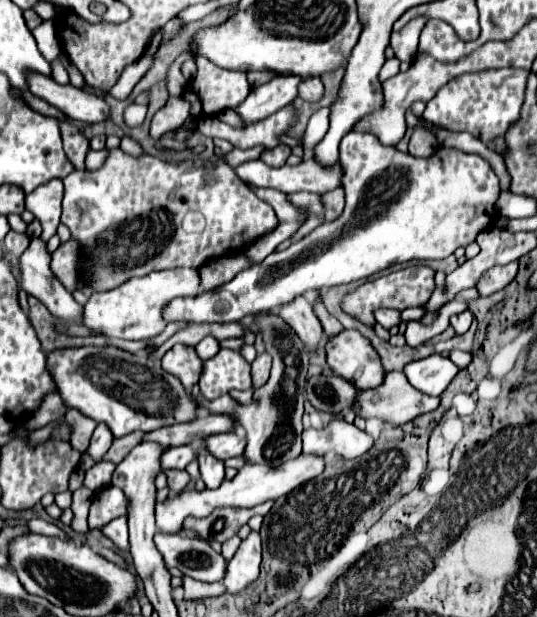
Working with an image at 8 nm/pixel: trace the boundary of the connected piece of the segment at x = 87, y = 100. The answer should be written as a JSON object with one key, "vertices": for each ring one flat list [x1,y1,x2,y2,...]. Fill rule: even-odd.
{"vertices":[[31,74,29,76,29,92,47,100,51,106,59,108,65,116,71,116,79,122,101,124,111,120,111,108,101,94,79,90,71,84,59,86,53,78]]}

